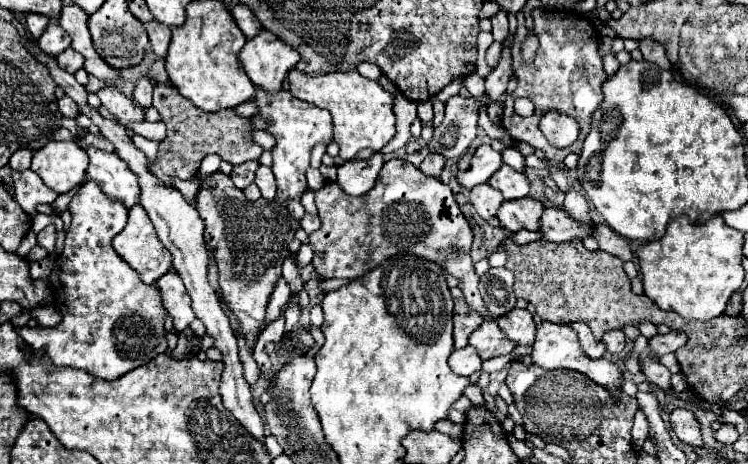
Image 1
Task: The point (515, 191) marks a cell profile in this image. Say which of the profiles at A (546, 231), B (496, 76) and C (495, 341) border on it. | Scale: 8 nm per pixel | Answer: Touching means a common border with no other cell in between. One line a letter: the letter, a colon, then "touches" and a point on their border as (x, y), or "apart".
A: apart
B: apart
C: apart

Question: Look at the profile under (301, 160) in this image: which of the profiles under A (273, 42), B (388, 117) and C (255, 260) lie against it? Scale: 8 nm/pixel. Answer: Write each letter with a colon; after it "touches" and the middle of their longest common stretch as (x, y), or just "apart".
A: touches (266, 90)
B: touches (316, 106)
C: touches (278, 205)

